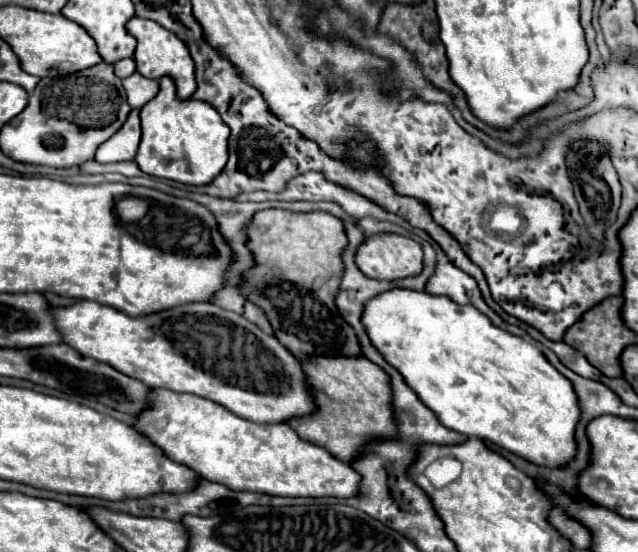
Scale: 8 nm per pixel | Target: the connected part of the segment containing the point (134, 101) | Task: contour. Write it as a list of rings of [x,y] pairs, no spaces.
[[[140,73],[130,75],[122,83],[124,83],[124,89],[128,93],[128,103],[134,109],[142,109],[148,101],[152,101],[158,95],[158,81],[142,77]]]

